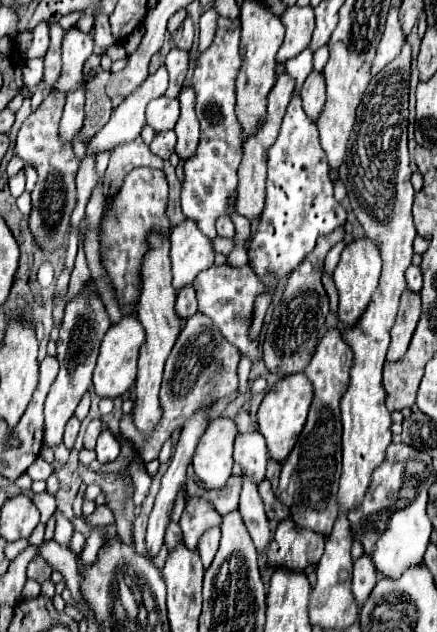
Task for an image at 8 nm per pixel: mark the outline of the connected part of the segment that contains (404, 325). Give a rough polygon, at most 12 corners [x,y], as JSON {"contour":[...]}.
{"contour":[[404,290],[386,360],[406,354],[420,318],[420,294]]}

